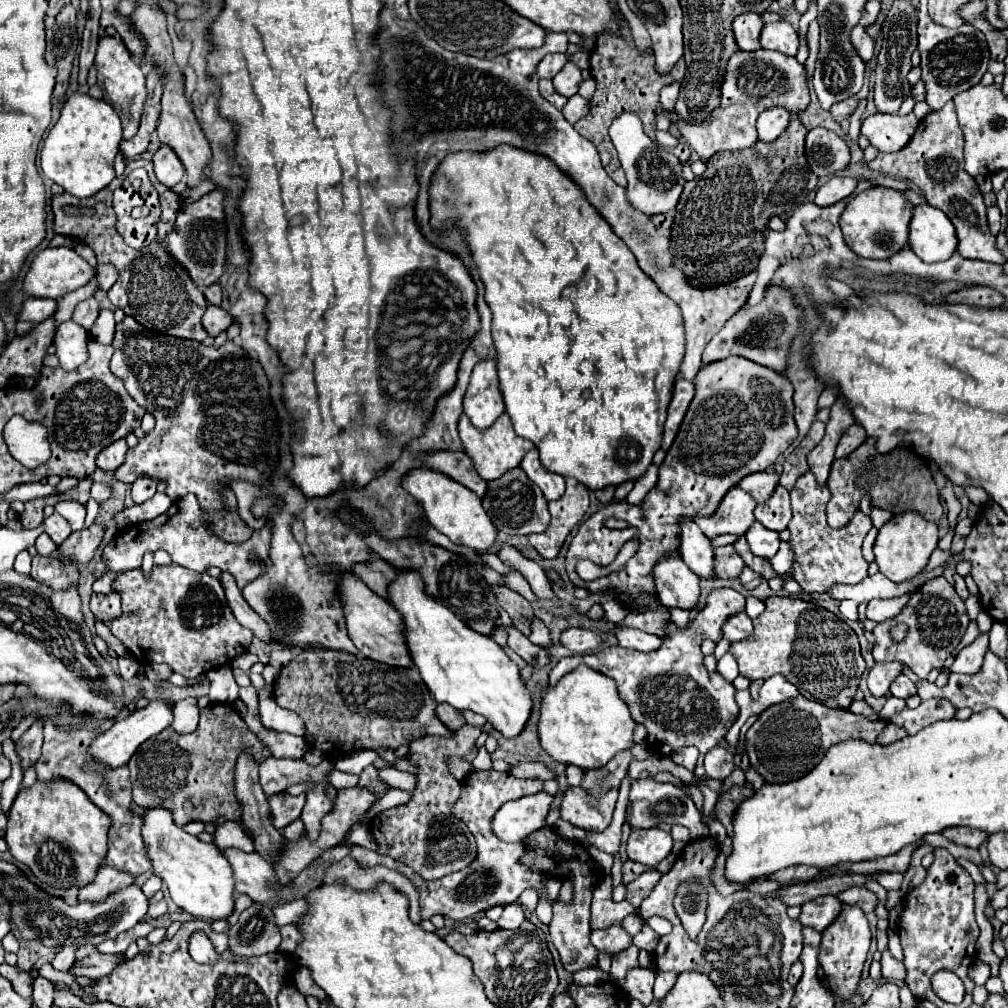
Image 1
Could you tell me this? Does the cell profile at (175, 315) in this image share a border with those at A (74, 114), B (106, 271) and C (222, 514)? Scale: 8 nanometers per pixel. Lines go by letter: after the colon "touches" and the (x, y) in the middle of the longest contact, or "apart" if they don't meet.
A: touches (86, 196)
B: touches (117, 272)
C: touches (161, 331)

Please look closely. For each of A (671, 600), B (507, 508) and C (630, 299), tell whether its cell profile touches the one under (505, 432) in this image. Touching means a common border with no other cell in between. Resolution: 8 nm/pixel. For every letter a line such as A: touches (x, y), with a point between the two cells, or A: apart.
A: apart
B: touches (503, 473)
C: touches (516, 432)

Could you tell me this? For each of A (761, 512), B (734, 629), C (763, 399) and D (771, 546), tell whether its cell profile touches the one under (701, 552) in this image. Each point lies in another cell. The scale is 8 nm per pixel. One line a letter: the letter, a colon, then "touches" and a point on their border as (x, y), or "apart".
A: apart
B: apart
C: touches (678, 529)
D: apart

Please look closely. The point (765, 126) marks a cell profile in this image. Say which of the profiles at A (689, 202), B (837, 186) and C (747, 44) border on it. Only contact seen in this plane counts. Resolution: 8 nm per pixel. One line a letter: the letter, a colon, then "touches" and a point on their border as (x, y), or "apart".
A: touches (779, 135)
B: apart
C: apart

